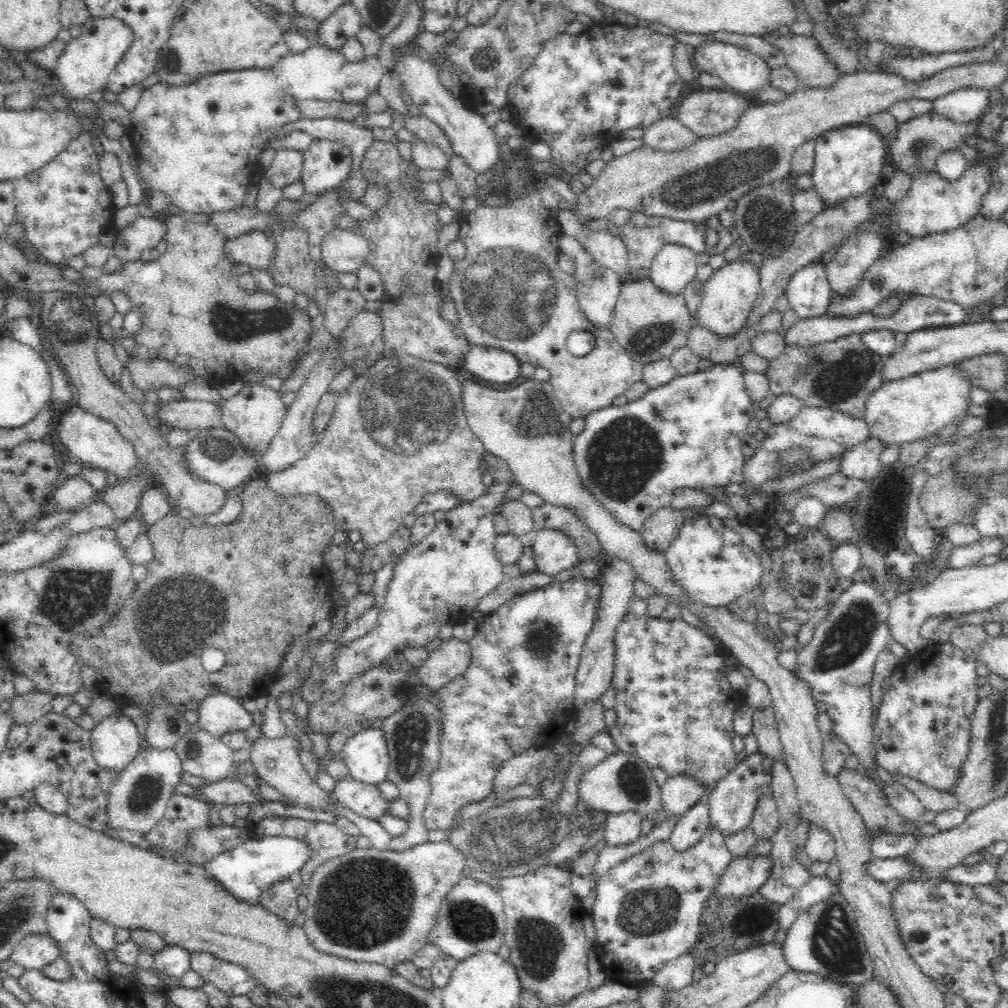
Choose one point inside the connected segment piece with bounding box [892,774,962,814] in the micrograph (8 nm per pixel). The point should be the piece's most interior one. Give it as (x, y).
(934, 800)

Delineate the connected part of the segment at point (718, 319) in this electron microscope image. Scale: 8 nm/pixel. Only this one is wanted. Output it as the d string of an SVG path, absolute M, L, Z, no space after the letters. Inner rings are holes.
M743 258L726 261L703 282L701 305L696 311L700 326L717 335L734 336L745 326L759 293L761 283L759 268Z

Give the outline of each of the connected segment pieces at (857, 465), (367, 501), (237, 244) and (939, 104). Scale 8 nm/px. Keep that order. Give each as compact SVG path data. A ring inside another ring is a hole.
M869 437L853 449L846 451L839 460L839 472L849 477L856 477L870 483L882 472L883 464L880 456L888 444L880 439Z
M400 355L393 358L382 358L380 362L374 364L370 369L366 369L362 376L354 380L351 387L340 393L336 400L336 408L331 416L330 424L325 428L323 435L316 440L314 448L308 450L306 456L296 460L290 468L276 472L276 474L265 474L264 477L268 486L278 495L294 497L299 495L318 495L322 500L330 503L336 519L337 530L348 532L358 530L360 533L360 542L363 544L363 552L367 554L369 549L376 546L388 545L390 536L403 526L402 518L410 514L418 506L418 503L424 498L424 495L436 492L440 489L448 489L450 492L460 496L464 502L476 500L484 494L488 494L488 487L482 481L482 475L479 471L479 460L483 456L482 443L474 436L465 419L463 400L461 399L460 381L457 380L456 371L453 367L447 367L443 364L433 363L427 360L418 359L408 355Z
M259 231L231 237L224 246L224 256L232 263L248 264L253 268L268 268L274 254L272 239Z
M962 87L932 100L932 111L953 122L968 124L983 118L988 108L989 92L980 87Z

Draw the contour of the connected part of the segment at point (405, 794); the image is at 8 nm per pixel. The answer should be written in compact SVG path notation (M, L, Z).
M431 691L426 700L406 702L404 705L398 713L380 724L384 735L386 735L390 757L386 781L395 784L399 797L408 803L408 812L405 818L406 831L400 836L392 837L392 842L390 842L390 850L396 852L403 852L416 844L424 844L429 841L429 830L424 825L424 812L428 806L428 796L432 792L429 776L431 772L434 772L439 761L439 738L442 732L440 729L442 711L435 700L435 691Z

